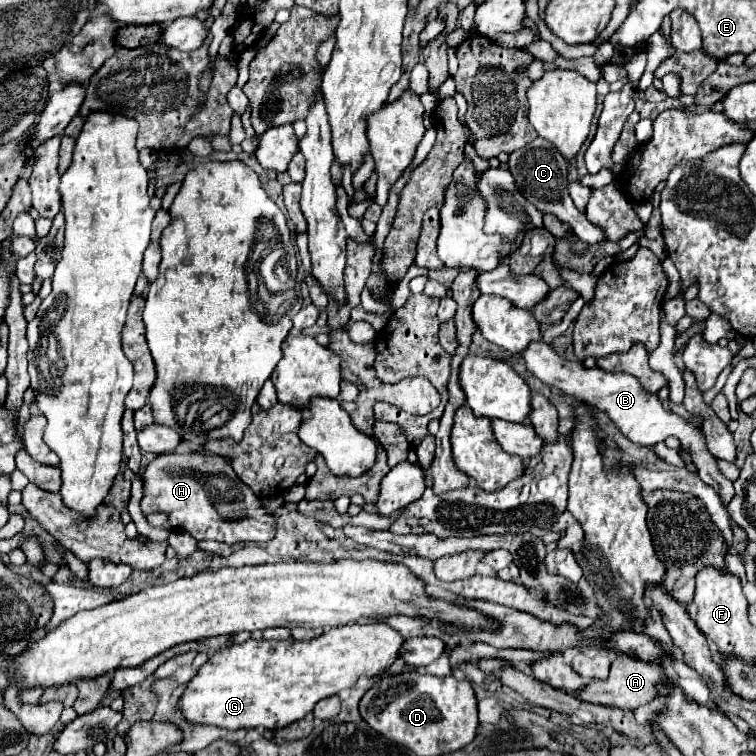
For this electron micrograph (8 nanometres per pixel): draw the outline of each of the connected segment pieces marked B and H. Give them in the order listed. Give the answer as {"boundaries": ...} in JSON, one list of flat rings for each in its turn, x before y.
{"boundaries":[[[538,341,538,343,530,345,530,349,526,349,526,353,522,357,524,357,526,367,528,367,528,371,532,375,536,375,540,381,544,381,548,385,558,387,566,395,572,395,578,401,594,405,600,411,604,411,612,419,612,423,630,441,640,443,640,445,656,445,656,443,660,443,660,441,664,441,668,437,676,437,680,441,680,445,690,453,692,463,696,467,696,475,702,477,702,481,706,485,710,485,720,495,724,507,728,507,728,503,734,497,734,485,732,485,730,479,726,479,720,473,714,455,706,447,706,439,704,439,702,429,692,425,688,419,664,409,662,401,658,399,658,395,650,393,634,375,628,375,628,373,606,373,600,367,586,369,580,361,562,359,544,341]],[[184,453,184,455,158,455,144,471,142,471,142,481,144,481,144,497,142,497,142,511,144,515,148,513,168,513,172,529,180,529,190,533,194,539,214,539,222,541,228,545,238,545,238,543,264,543,270,541,276,535,276,519,272,513,268,513,262,505,260,499,250,491,248,485,242,485,238,481,238,475,230,469,230,463,218,461,218,457,202,457,200,453]]]}

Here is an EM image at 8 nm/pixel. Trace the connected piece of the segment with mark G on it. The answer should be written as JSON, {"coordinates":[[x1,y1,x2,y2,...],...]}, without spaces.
{"coordinates":[[368,623,368,625,344,625,344,627,334,627,334,629,322,633,322,635,316,637,316,639,310,639,310,641,296,641,296,639,286,639,286,641,266,641,266,639,260,639,260,641,256,641,256,639,246,639,244,643,232,643,232,645,228,645,228,647,216,651,214,655,210,655,210,657,206,659,206,663,196,671,196,675,194,675,194,677,190,679,190,683,184,687,184,691,182,691,182,695,180,695,180,711,182,711,182,715,186,713,184,717,186,717,190,723,198,723,198,725,216,725,216,727,228,729,228,731,242,729,242,727,252,729,252,727,260,727,260,725,266,727,266,729,282,729,282,727,286,727,286,725,290,725,290,723,302,719,304,715,308,715,320,699,330,697,330,695,338,695,342,689,354,687,356,681,360,679,360,675,374,677,374,675,380,673,384,667,388,667,390,663,394,663,398,655,400,655,408,665,412,665,412,667,422,667,422,665,426,667,426,665,434,663,442,653,444,653,444,643,442,643,440,639,436,639,436,637,408,637,408,639,402,643,402,637,400,637,390,625,386,625,386,623]]}

